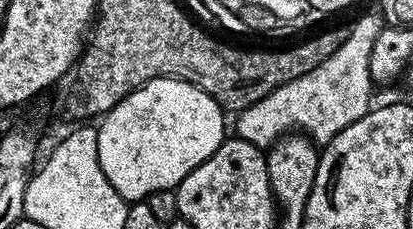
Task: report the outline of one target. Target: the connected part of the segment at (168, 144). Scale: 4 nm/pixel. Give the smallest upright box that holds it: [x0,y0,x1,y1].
[97,78,228,204]

